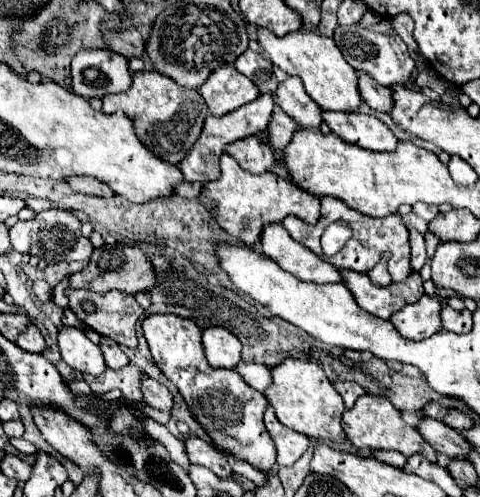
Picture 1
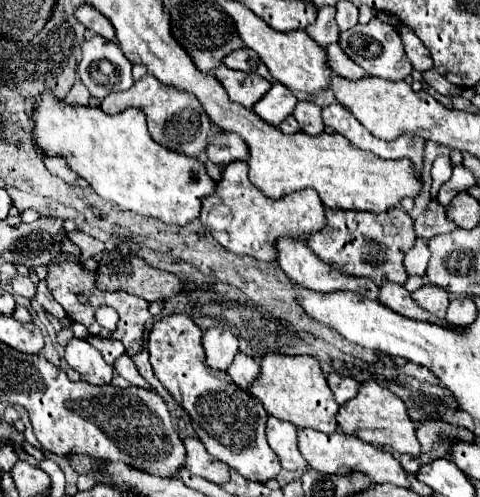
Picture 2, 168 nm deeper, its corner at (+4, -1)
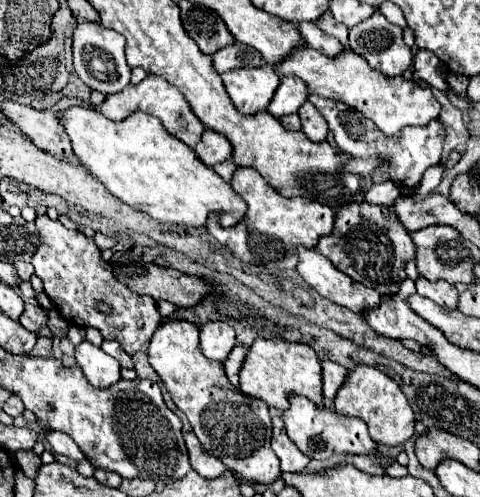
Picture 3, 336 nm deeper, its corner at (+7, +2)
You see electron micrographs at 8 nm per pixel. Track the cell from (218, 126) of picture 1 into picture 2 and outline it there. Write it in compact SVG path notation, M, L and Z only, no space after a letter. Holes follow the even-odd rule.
M271 82L271 90L263 96L263 100L253 104L253 112L259 114L261 120L269 122L271 126L279 126L285 116L289 116L297 104L297 98L291 94L291 90L279 82Z

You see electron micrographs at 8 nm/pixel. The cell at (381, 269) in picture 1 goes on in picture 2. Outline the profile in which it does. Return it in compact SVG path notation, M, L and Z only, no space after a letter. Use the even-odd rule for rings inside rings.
M281 236L275 242L275 250L277 250L277 264L281 266L281 270L299 286L315 290L315 292L333 292L333 290L351 290L357 294L363 294L369 300L377 298L377 286L373 284L373 280L367 280L363 276L343 276L343 272L331 268L329 264L323 264L323 260L319 260L315 256L315 252L311 252L301 240L289 240L289 236Z

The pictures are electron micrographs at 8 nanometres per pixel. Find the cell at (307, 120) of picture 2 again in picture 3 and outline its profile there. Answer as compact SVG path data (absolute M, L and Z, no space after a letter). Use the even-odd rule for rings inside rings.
M308 101L300 107L298 115L302 119L302 131L306 133L306 137L310 141L316 141L316 143L326 141L326 137L328 137L328 123L324 121L324 117Z

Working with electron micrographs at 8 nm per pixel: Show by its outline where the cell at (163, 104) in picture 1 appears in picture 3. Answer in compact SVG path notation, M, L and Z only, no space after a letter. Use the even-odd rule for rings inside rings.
M148 75L142 83L128 85L120 93L108 95L106 101L100 105L100 113L112 121L124 121L134 111L142 111L142 113L158 117L162 121L162 125L166 127L166 131L170 135L174 135L176 139L180 139L182 143L186 143L190 149L194 149L198 145L198 141L204 133L204 125L200 121L196 121L196 117L192 117L192 111L186 103L184 95L180 91L176 91L172 85L168 85L168 81L164 81L164 77Z

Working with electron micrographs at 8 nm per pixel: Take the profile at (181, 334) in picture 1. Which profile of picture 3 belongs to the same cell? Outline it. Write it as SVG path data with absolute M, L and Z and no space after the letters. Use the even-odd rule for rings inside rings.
M164 321L152 335L148 347L148 359L154 371L164 381L176 407L188 417L194 435L208 453L218 457L244 481L276 481L282 471L276 453L270 449L272 419L268 405L230 385L222 363L210 361L202 355L198 347L198 333L198 327L190 321Z

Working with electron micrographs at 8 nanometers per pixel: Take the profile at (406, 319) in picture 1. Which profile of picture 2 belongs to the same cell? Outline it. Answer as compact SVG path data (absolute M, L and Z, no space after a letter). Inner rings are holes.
M425 284L425 286L421 286L419 290L415 290L415 292L411 294L411 298L413 298L415 304L417 304L419 308L423 308L425 312L431 312L433 316L439 316L441 320L445 318L445 310L447 310L447 304L449 304L449 294L447 294L443 288Z

